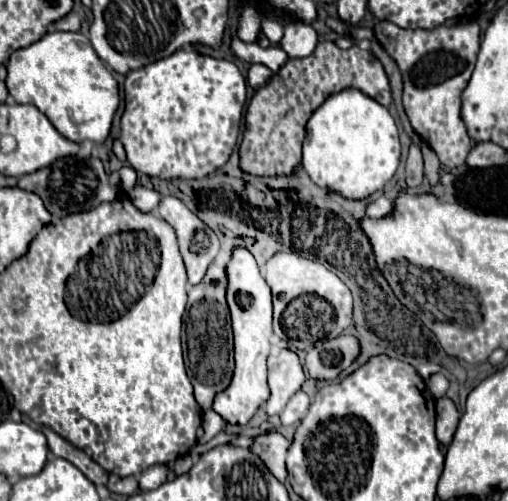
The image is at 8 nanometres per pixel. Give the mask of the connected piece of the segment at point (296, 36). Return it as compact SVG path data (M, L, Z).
M295 21L295 23L287 23L285 25L285 35L279 43L289 57L307 57L311 55L311 51L317 45L317 31L303 23L303 21Z

